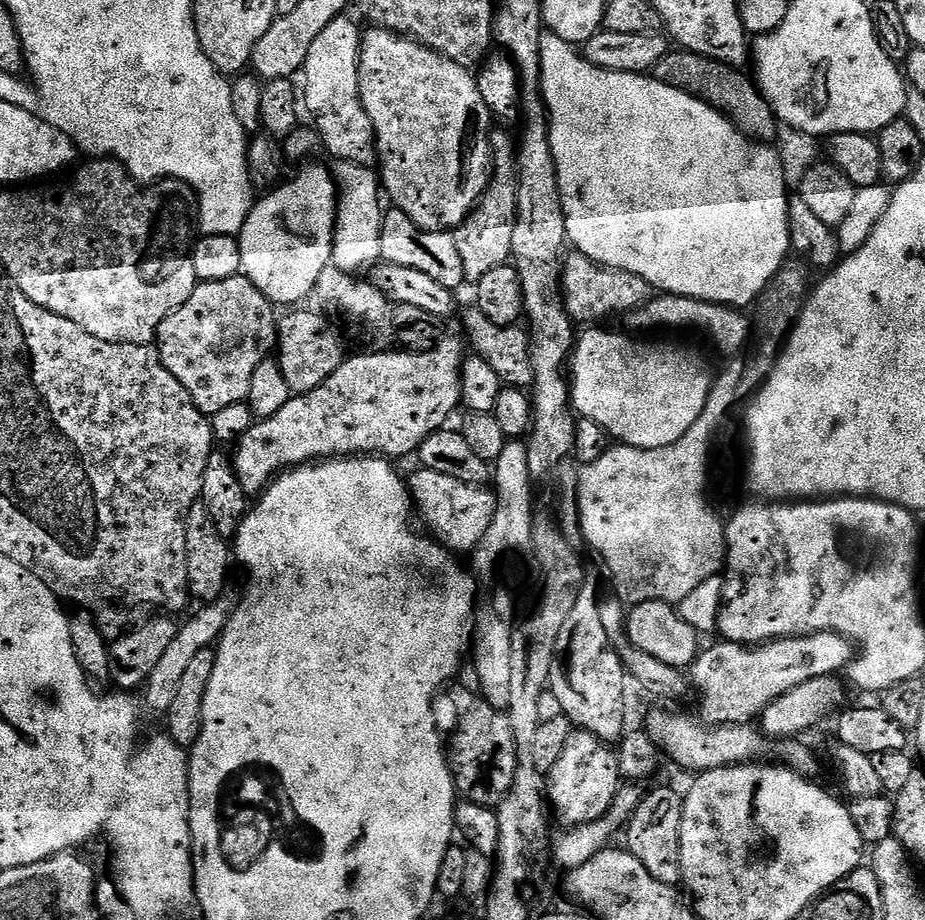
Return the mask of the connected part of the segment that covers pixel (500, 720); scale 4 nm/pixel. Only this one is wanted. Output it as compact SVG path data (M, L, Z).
M464 690L461 693L456 700L456 729L452 732L452 744L450 740L446 748L452 781L463 799L495 809L502 798L506 798L514 782L517 766L514 730L507 711L490 706L479 692Z

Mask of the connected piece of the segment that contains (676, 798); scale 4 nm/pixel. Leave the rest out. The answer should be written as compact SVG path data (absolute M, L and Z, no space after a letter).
M656 788L652 793L645 795L628 819L626 833L628 844L626 850L646 866L646 871L658 882L679 885L680 874L680 847L682 846L682 810L684 809L683 795L672 788Z

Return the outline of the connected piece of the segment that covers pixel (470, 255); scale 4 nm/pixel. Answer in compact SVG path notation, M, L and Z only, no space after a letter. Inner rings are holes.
M493 131L490 136L490 175L488 189L480 195L472 213L454 229L458 242L458 255L462 258L464 279L481 280L490 270L509 263L512 259L514 222L518 214L518 186L516 185L516 150L514 140L502 132Z

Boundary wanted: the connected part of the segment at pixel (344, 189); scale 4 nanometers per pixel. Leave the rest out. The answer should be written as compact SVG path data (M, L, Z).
M341 163L337 168L338 170L335 169L334 176L338 181L338 207L336 210L336 233L334 234L334 242L332 243L332 264L336 266L338 270L342 270L343 272L360 274L363 273L360 272L363 268L365 268L365 270L371 269L373 265L380 260L380 239L382 238L382 222L384 221L384 212L382 211L382 207L380 208L380 196L382 200L382 184L378 179L377 173L373 171L371 167Z

